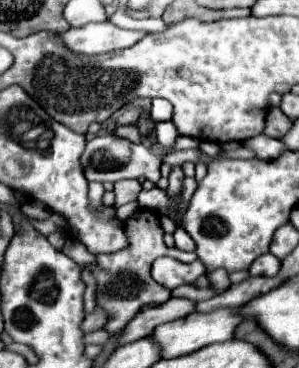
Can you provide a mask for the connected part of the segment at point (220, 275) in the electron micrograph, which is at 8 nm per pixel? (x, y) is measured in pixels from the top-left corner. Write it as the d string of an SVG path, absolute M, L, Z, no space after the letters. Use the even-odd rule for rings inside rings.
M222 267L216 269L216 271L212 271L212 273L208 275L208 279L210 279L210 285L212 285L218 293L226 291L228 285L230 285L230 281L228 281L228 273L226 273Z

